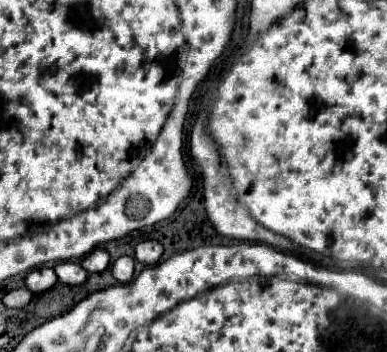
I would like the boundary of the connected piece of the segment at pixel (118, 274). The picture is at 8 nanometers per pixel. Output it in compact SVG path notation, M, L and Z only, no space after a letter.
M122 256L114 262L112 266L112 276L118 280L118 282L130 282L132 276L134 276L134 258L130 256Z

